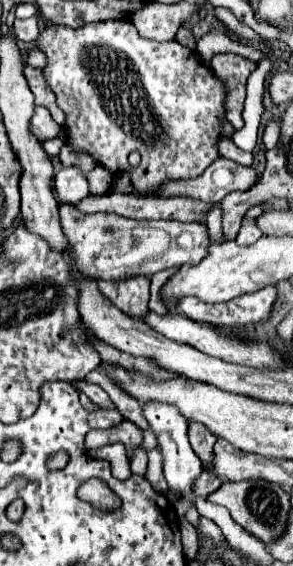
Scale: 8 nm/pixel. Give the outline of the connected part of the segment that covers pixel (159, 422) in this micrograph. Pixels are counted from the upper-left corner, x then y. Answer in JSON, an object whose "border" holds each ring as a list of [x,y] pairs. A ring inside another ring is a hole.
{"border":[[[161,401],[141,403],[141,411],[143,411],[145,421],[149,423],[149,429],[157,437],[157,449],[163,455],[163,475],[165,475],[165,479],[169,483],[169,491],[175,493],[175,495],[181,495],[181,497],[191,497],[193,481],[199,477],[203,467],[201,467],[199,457],[193,453],[193,449],[189,445],[185,417],[179,413],[179,409],[175,405],[161,403]]]}

